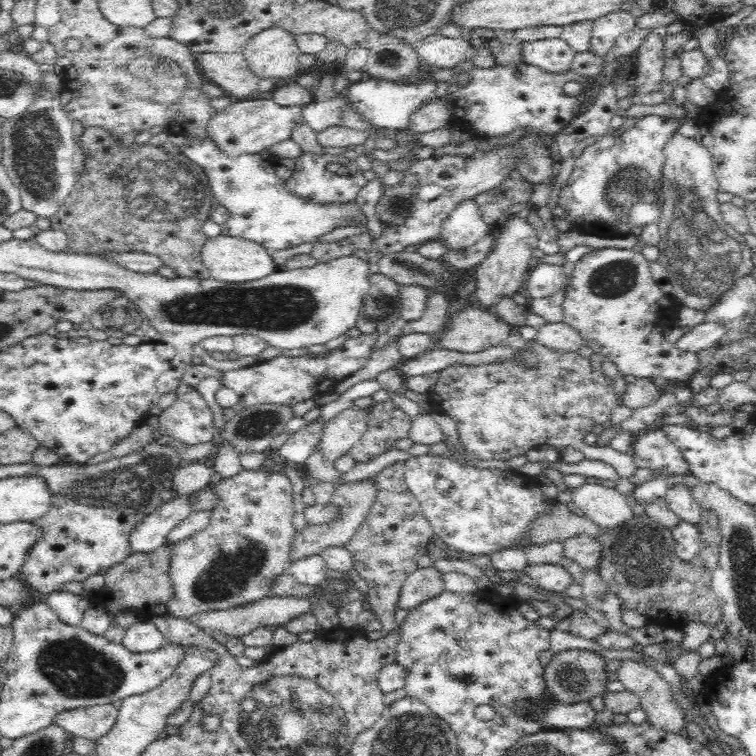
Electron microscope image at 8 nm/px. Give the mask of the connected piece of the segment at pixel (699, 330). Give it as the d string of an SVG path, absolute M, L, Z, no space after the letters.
M702 322L692 327L692 330L684 333L673 342L673 347L682 352L700 352L708 349L719 342L719 338L724 334L722 324L717 322Z

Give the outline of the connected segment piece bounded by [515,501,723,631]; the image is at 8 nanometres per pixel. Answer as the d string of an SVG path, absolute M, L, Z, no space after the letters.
M555 501L548 512L540 514L540 518L532 520L528 530L516 540L515 547L525 549L530 546L540 546L550 542L564 543L568 538L586 534L594 538L601 546L600 558L597 564L602 583L608 587L610 594L615 594L622 603L622 610L634 610L648 619L648 623L659 624L660 628L677 628L683 630L688 622L700 622L714 625L720 618L720 608L717 605L717 595L713 593L712 572L719 562L720 542L722 534L720 518L714 510L703 510L700 522L697 524L701 540L700 550L692 561L684 561L678 557L673 548L673 535L670 529L666 529L654 518L647 516L632 516L628 522L620 524L616 528L600 528L590 518L583 517L573 507L562 502Z

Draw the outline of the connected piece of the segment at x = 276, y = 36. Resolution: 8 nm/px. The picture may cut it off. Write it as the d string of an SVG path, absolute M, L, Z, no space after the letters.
M273 27L256 34L248 42L242 54L248 63L249 70L259 80L269 78L272 82L277 83L278 80L284 80L285 78L290 78L290 76L298 75L302 69L300 57L303 53L298 49L293 36L279 27Z

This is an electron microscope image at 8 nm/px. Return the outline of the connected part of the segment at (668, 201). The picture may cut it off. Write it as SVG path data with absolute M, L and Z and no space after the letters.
M678 129L673 130L663 144L664 162L659 168L660 194L658 194L659 239L655 244L659 251L658 263L666 271L666 280L673 284L673 294L682 305L704 311L716 301L722 300L726 289L744 275L754 270L753 253L744 239L728 223L724 222L720 212L720 203L716 200L719 184L714 174L714 163L710 151L702 146L695 137L686 137Z

